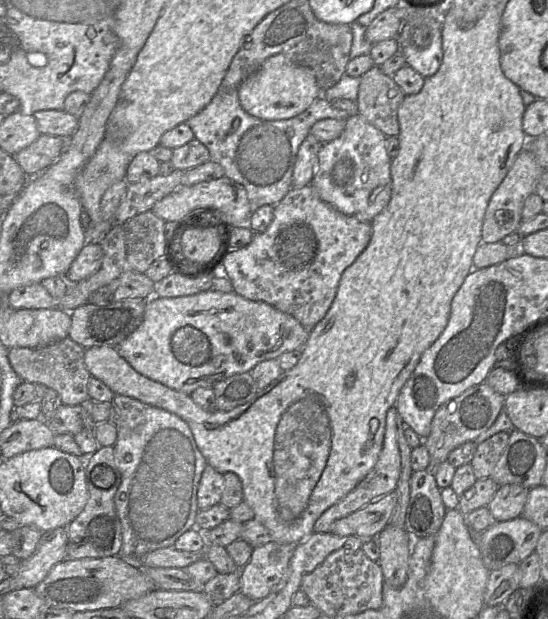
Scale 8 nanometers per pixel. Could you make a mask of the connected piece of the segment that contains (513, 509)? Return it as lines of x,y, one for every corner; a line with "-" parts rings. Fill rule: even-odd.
517,485
500,486
487,505
494,522
508,521
522,516
529,489

